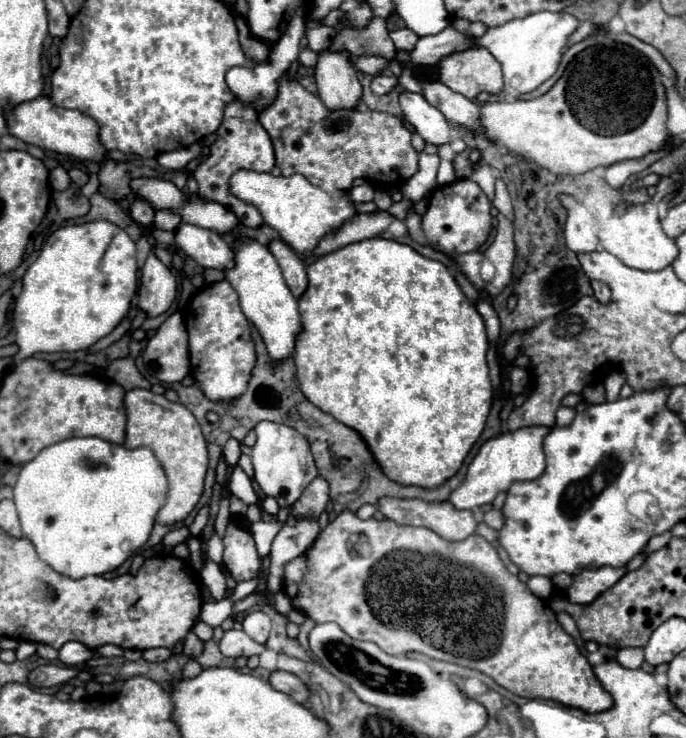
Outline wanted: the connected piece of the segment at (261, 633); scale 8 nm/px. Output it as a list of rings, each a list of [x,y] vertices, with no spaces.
[[[251,612],[245,616],[243,620],[243,630],[259,644],[265,644],[267,642],[267,636],[269,636],[269,630],[271,630],[271,620],[267,614],[263,612]]]

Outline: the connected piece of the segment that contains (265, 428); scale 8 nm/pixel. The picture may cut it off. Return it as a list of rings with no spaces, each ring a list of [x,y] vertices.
[[[259,422],[255,426],[257,442],[253,446],[253,468],[255,482],[267,496],[273,496],[279,506],[291,506],[297,502],[307,484],[317,476],[317,466],[309,450],[309,442],[297,430],[277,424],[277,422]]]

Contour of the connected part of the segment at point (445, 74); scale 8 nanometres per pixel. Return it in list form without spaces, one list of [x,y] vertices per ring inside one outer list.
[[[481,46],[443,58],[439,62],[439,80],[471,100],[479,92],[499,94],[503,90],[501,64]]]

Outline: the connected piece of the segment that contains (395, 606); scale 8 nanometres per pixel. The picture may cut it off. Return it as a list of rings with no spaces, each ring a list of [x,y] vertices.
[[[343,510],[341,514],[337,514],[317,536],[317,540],[313,542],[313,546],[293,558],[289,564],[285,564],[283,568],[283,592],[291,598],[291,604],[295,610],[303,612],[305,616],[309,616],[313,622],[337,622],[341,626],[343,632],[347,632],[351,638],[355,640],[369,640],[369,642],[375,642],[381,650],[385,650],[387,654],[405,654],[405,652],[421,652],[421,654],[427,654],[429,658],[435,658],[435,660],[445,660],[445,662],[453,662],[453,664],[459,664],[459,666],[465,666],[465,668],[473,668],[473,670],[479,670],[487,676],[491,676],[499,686],[507,688],[509,692],[517,694],[517,696],[523,696],[523,698],[545,698],[545,700],[555,700],[555,702],[561,702],[565,706],[571,706],[571,708],[581,708],[585,712],[601,712],[601,710],[609,710],[613,706],[613,700],[611,696],[601,688],[601,684],[597,682],[595,674],[593,674],[593,668],[591,664],[587,662],[587,658],[579,652],[575,640],[563,632],[561,624],[557,622],[555,618],[555,612],[541,600],[537,598],[533,592],[527,590],[527,584],[523,584],[517,576],[513,576],[503,560],[499,558],[497,554],[497,562],[495,562],[495,554],[497,550],[479,534],[473,534],[461,542],[449,542],[441,536],[437,536],[433,530],[429,528],[417,528],[417,526],[401,526],[401,524],[395,524],[393,520],[375,520],[375,518],[369,518],[369,520],[359,520],[355,516],[355,512],[349,512],[349,510]]]

